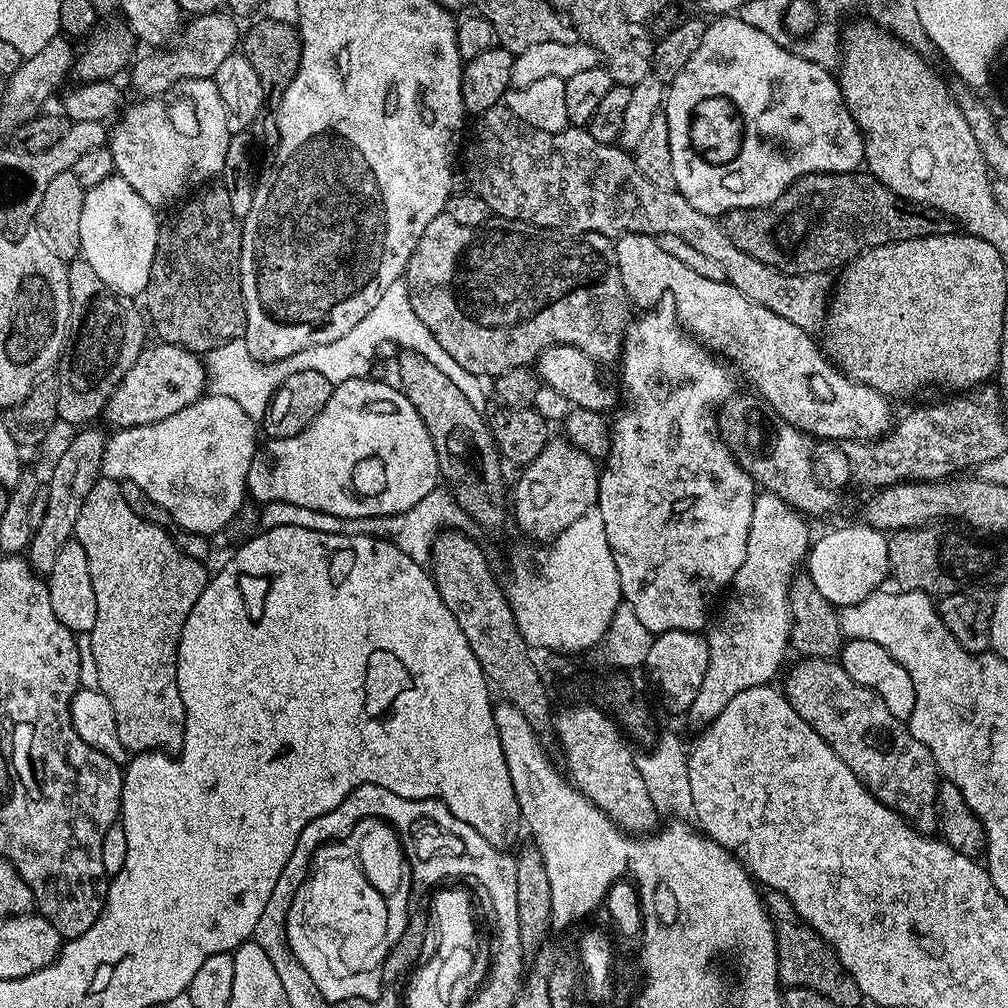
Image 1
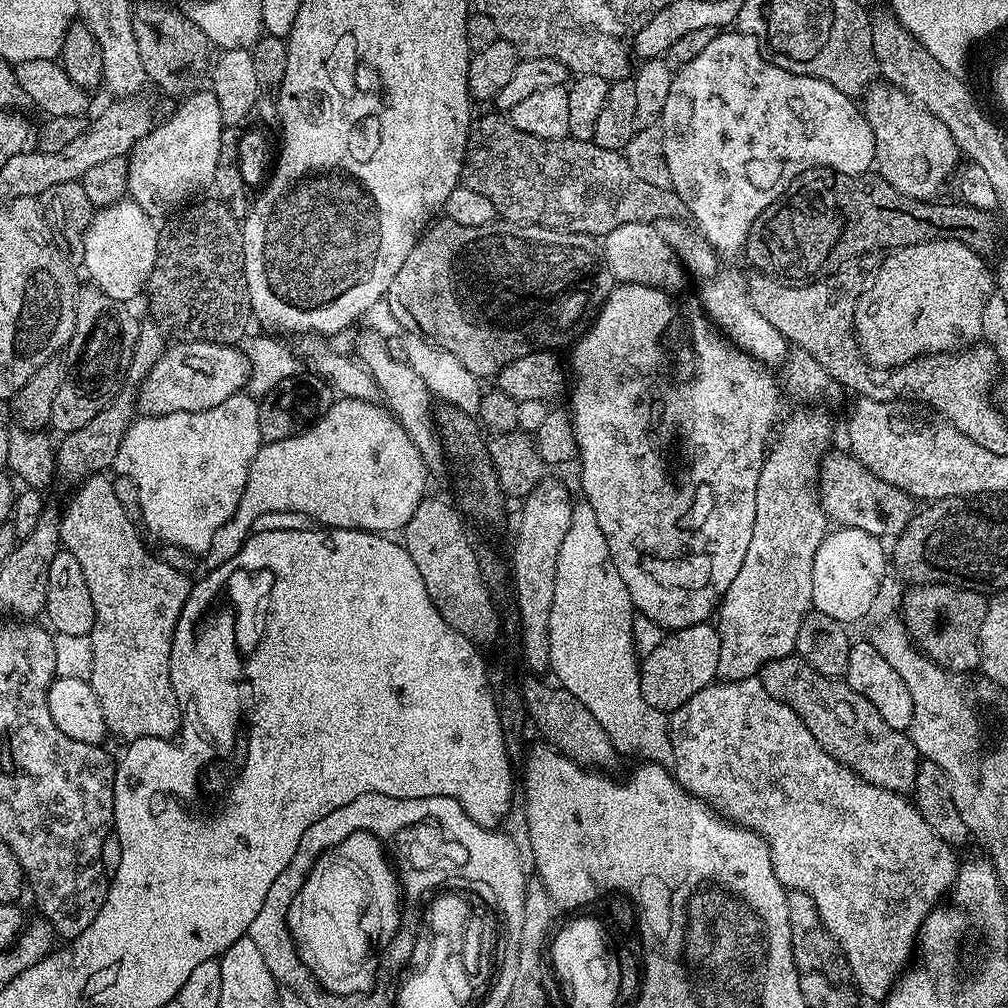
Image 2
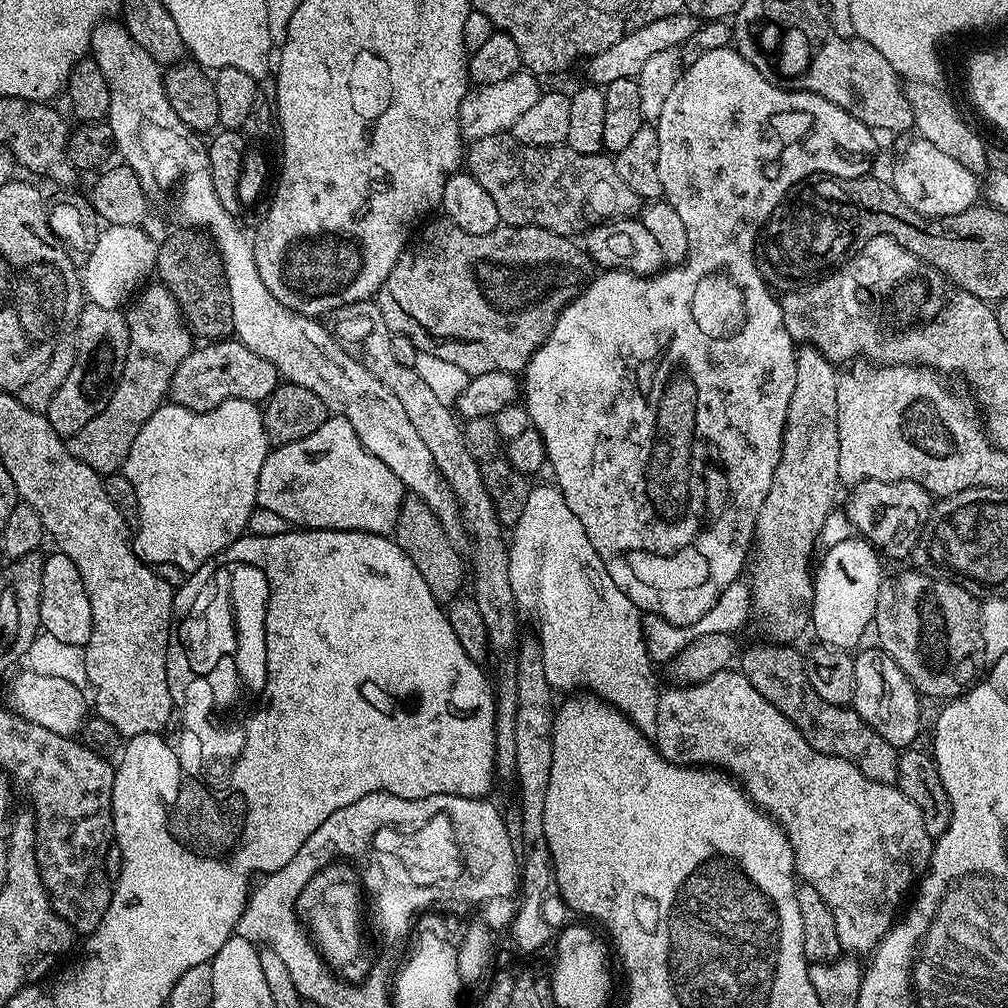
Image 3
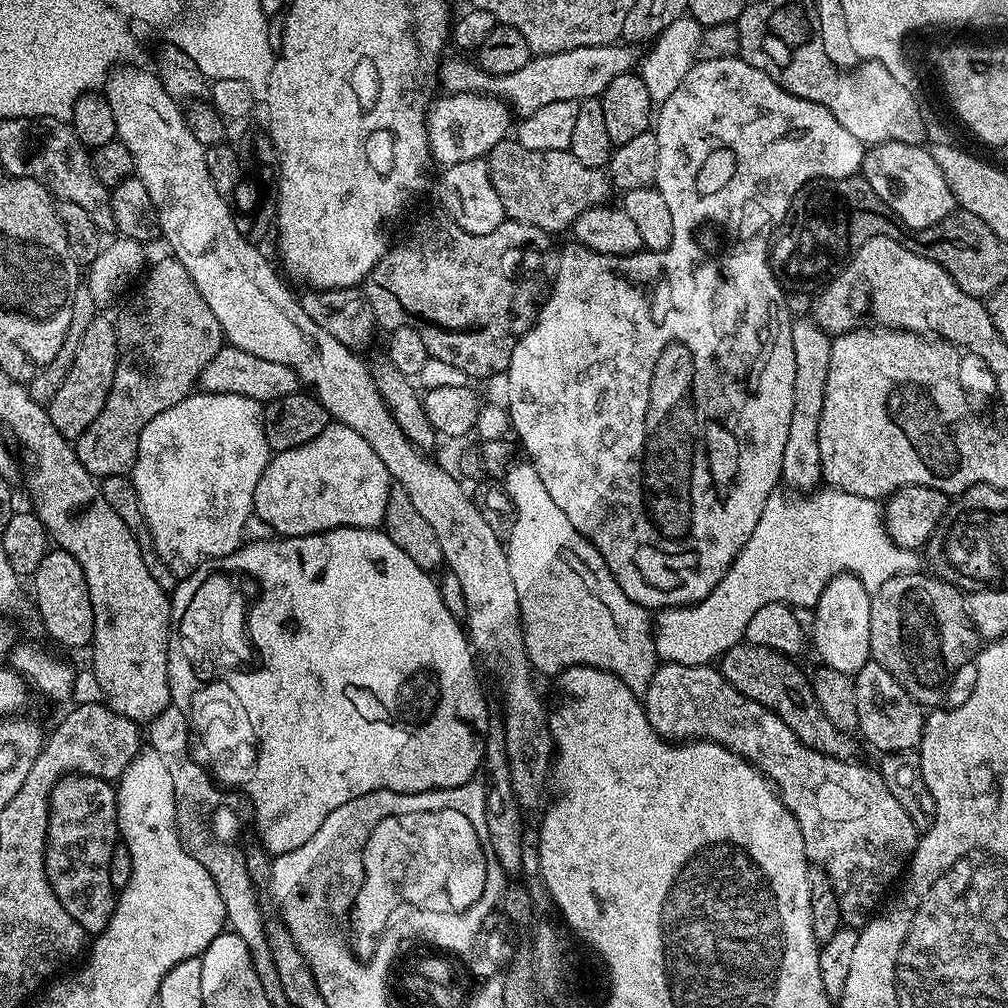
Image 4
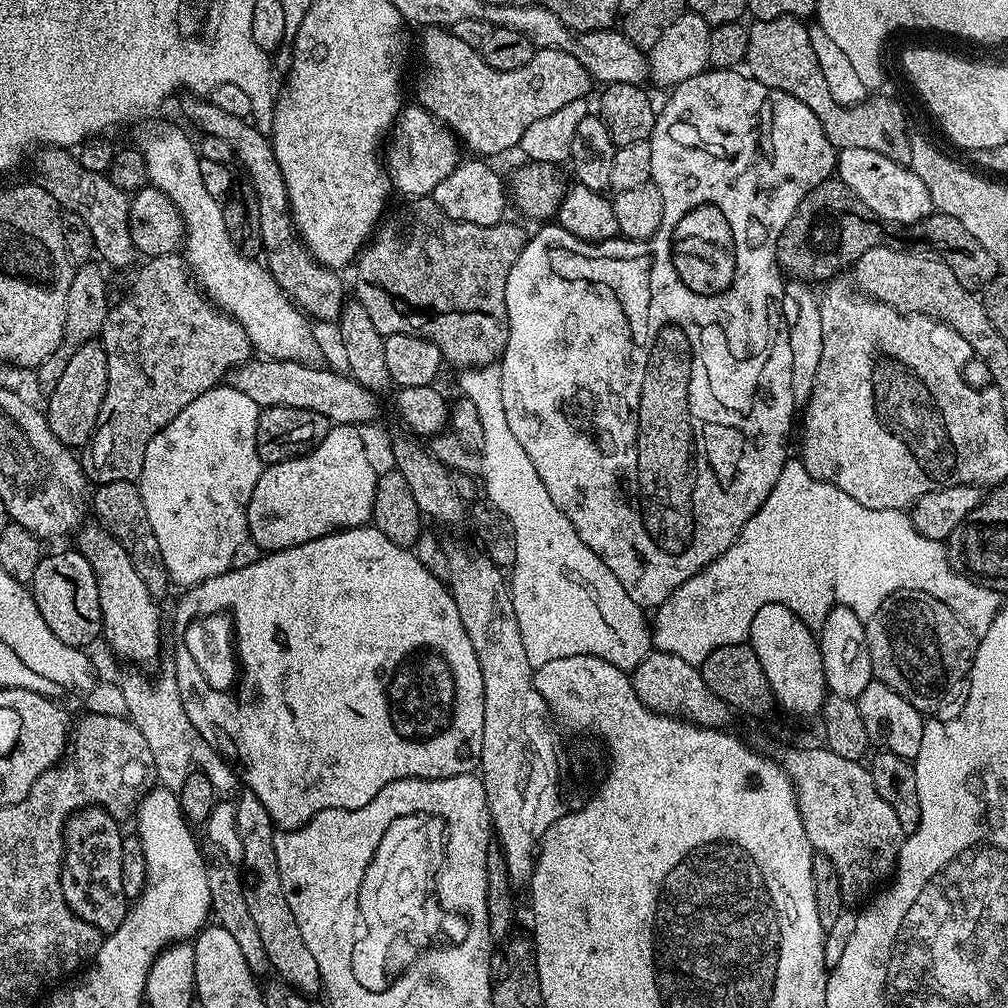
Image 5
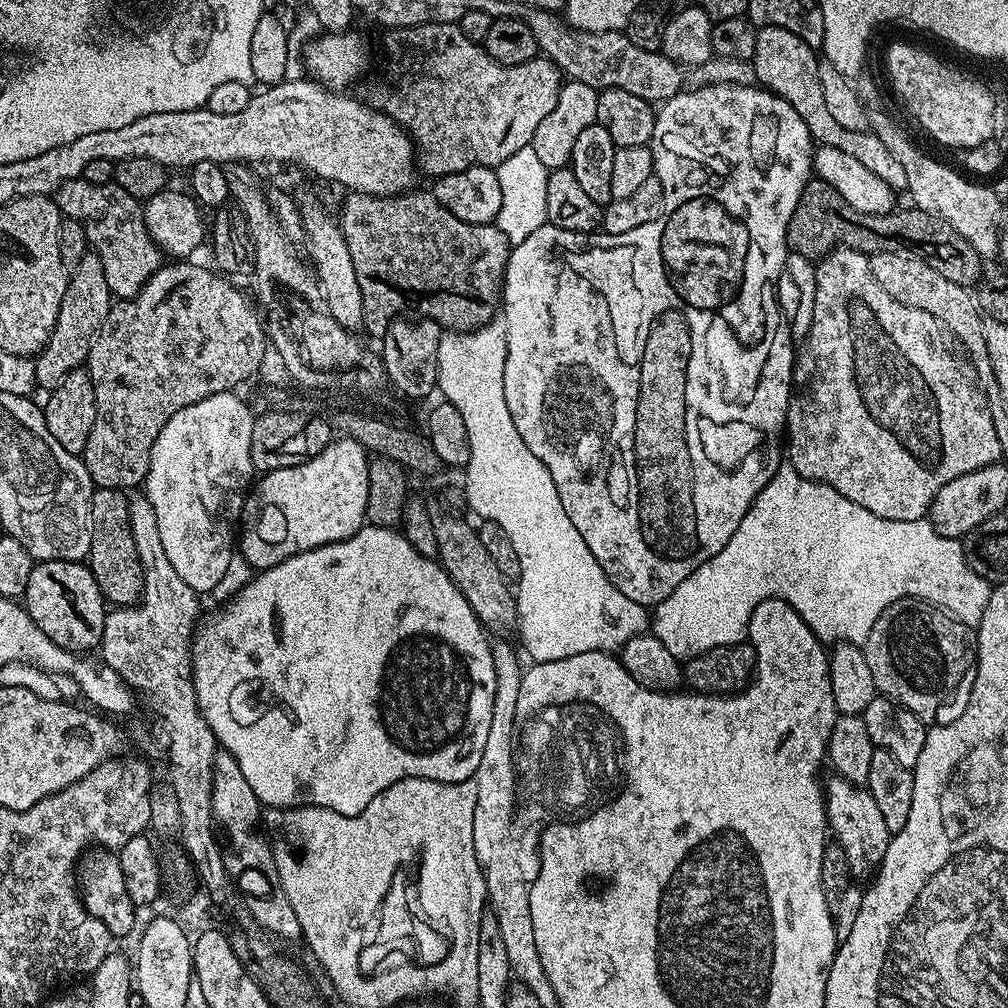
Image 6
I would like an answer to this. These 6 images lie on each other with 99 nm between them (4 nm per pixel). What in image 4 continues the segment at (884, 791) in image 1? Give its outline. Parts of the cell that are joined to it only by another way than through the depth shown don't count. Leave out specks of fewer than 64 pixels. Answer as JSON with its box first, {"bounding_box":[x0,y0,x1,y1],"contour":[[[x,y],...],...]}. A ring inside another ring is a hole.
{"bounding_box":[718,642,853,760],"contour":[[[741,642],[719,657],[718,667],[726,682],[734,686],[734,690],[778,714],[778,718],[782,718],[782,722],[786,722],[786,726],[794,730],[794,734],[807,748],[839,760],[845,759],[844,748],[851,746],[853,737],[838,730],[838,726],[834,726],[830,718],[826,718],[826,714],[820,709],[809,677],[803,676],[788,660],[791,659],[774,648]]]}

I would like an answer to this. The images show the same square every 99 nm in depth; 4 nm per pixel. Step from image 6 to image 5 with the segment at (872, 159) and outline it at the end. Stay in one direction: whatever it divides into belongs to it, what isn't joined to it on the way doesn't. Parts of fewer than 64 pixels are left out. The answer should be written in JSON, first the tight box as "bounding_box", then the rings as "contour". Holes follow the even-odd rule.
{"bounding_box":[747,16,910,165],"contour":[[[795,16],[755,21],[748,28],[747,75],[762,82],[762,86],[782,90],[798,98],[798,102],[810,106],[826,138],[830,138],[837,150],[874,150],[878,154],[886,154],[886,158],[896,160],[899,164],[907,165],[910,154],[910,131],[908,132],[908,124],[904,121],[903,110],[894,101],[876,95],[863,100],[861,104],[847,105],[834,102],[826,86],[826,78],[822,78],[818,58],[814,58],[814,46],[810,42],[808,29],[809,25]]]}

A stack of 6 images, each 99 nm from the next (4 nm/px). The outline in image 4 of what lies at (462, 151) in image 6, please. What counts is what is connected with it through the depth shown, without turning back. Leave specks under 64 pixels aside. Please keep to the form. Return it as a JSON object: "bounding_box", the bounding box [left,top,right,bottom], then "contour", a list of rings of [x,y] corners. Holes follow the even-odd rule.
{"bounding_box":[439,42,638,118],"contour":[[[613,42],[586,46],[574,50],[562,50],[558,54],[545,56],[533,55],[532,59],[522,66],[522,70],[514,70],[514,74],[492,76],[483,72],[479,63],[470,61],[463,55],[445,59],[440,65],[439,83],[448,94],[456,92],[478,92],[490,96],[499,96],[517,117],[523,118],[534,114],[542,106],[550,106],[550,102],[566,102],[567,100],[594,100],[604,93],[606,86],[618,78],[618,74],[633,71],[638,64],[638,52],[627,42]]]}

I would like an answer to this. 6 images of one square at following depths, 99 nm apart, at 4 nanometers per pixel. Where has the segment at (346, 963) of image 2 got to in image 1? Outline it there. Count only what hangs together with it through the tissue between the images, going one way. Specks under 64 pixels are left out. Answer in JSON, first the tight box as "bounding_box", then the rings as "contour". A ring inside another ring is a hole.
{"bounding_box":[287,818,412,1004],"contour":[[[374,818],[364,819],[356,824],[355,829],[351,831],[346,841],[329,841],[315,852],[307,877],[304,879],[302,886],[299,887],[298,892],[294,896],[294,902],[291,903],[290,910],[287,912],[287,940],[290,942],[295,957],[301,962],[302,968],[306,970],[310,978],[313,978],[319,992],[333,1004],[340,1003],[344,996],[354,996],[354,994],[376,996],[376,992],[378,992],[380,960],[386,954],[388,946],[396,940],[396,936],[402,930],[402,922],[404,922],[404,915],[406,915],[404,904],[411,904],[411,902],[404,902],[404,900],[410,900],[406,896],[406,888],[412,888],[412,886],[404,884],[406,882],[406,868],[404,868],[404,865],[407,862],[408,859],[404,853],[399,833],[387,821]]]}

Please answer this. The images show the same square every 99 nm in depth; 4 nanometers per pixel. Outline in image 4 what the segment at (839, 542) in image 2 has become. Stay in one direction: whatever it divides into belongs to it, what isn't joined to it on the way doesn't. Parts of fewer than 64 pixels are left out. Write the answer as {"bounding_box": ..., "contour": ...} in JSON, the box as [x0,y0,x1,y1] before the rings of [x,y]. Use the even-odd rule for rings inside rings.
{"bounding_box":[810,574,870,677],"contour":[[[845,574],[836,576],[822,590],[822,598],[816,604],[816,621],[810,628],[810,644],[816,647],[820,655],[819,663],[826,668],[833,668],[842,674],[855,677],[870,662],[870,589],[862,586],[858,577]]]}

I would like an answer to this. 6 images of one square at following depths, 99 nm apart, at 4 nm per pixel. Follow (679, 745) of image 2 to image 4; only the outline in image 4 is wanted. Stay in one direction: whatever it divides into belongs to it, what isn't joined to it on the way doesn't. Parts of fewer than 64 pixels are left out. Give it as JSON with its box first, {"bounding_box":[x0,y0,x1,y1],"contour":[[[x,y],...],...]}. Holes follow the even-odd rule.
{"bounding_box":[642,663,918,930],"contour":[[[661,663],[650,678],[648,689],[642,693],[642,703],[650,726],[662,739],[673,742],[708,740],[759,768],[761,774],[772,781],[780,794],[780,801],[794,814],[798,830],[802,830],[804,852],[809,861],[815,867],[826,870],[838,898],[841,921],[857,930],[868,923],[873,913],[881,907],[880,899],[887,894],[888,887],[896,879],[896,883],[901,879],[918,839],[918,829],[914,822],[910,822],[910,814],[906,814],[898,798],[886,790],[886,782],[882,782],[875,767],[851,764],[851,759],[839,760],[818,750],[810,750],[794,734],[794,730],[790,730],[790,726],[778,718],[778,714],[734,690],[734,686],[726,682],[716,666]]]}

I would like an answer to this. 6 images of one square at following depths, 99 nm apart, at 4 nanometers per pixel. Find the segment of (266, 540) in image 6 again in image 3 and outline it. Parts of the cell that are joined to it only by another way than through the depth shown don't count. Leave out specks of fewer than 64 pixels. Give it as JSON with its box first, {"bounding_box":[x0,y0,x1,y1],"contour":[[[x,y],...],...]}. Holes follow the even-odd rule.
{"bounding_box":[256,414,406,536],"contour":[[[332,414],[329,415],[326,422],[322,422],[322,426],[318,426],[318,430],[314,430],[314,434],[302,438],[298,442],[290,442],[273,447],[269,451],[266,462],[262,462],[262,470],[258,474],[258,490],[256,491],[256,502],[259,507],[266,510],[274,510],[274,514],[282,514],[282,518],[290,526],[295,526],[300,530],[327,530],[329,532],[372,532],[375,536],[388,536],[395,529],[398,522],[398,510],[402,506],[406,489],[404,483],[396,477],[394,470],[390,470],[390,466],[386,466],[386,462],[382,462],[370,454],[362,446],[362,442],[356,436],[356,431],[350,426],[350,422],[346,422],[342,417]]]}

